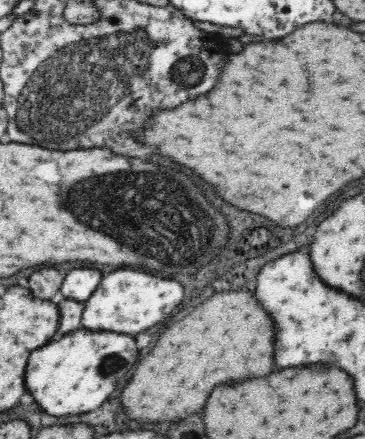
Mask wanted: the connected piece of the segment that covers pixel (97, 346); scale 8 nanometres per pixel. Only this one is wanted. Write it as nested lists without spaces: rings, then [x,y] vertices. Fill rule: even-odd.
[[[76,330],[32,352],[26,370],[26,386],[40,408],[44,408],[48,414],[82,414],[96,410],[102,402],[106,402],[112,392],[116,392],[118,384],[126,378],[136,360],[138,346],[134,336]]]

